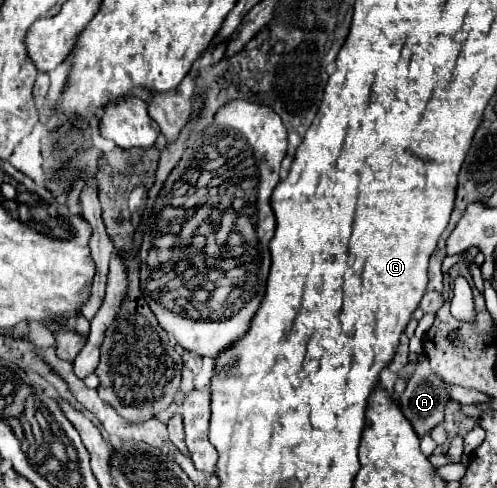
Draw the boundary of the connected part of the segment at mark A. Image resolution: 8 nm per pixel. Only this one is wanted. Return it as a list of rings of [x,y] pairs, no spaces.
[[[419,355],[417,367],[407,381],[407,389],[399,397],[401,411],[411,421],[419,437],[429,433],[445,419],[445,403],[449,401],[451,397],[447,383],[443,383],[443,379],[431,371],[427,357]]]

